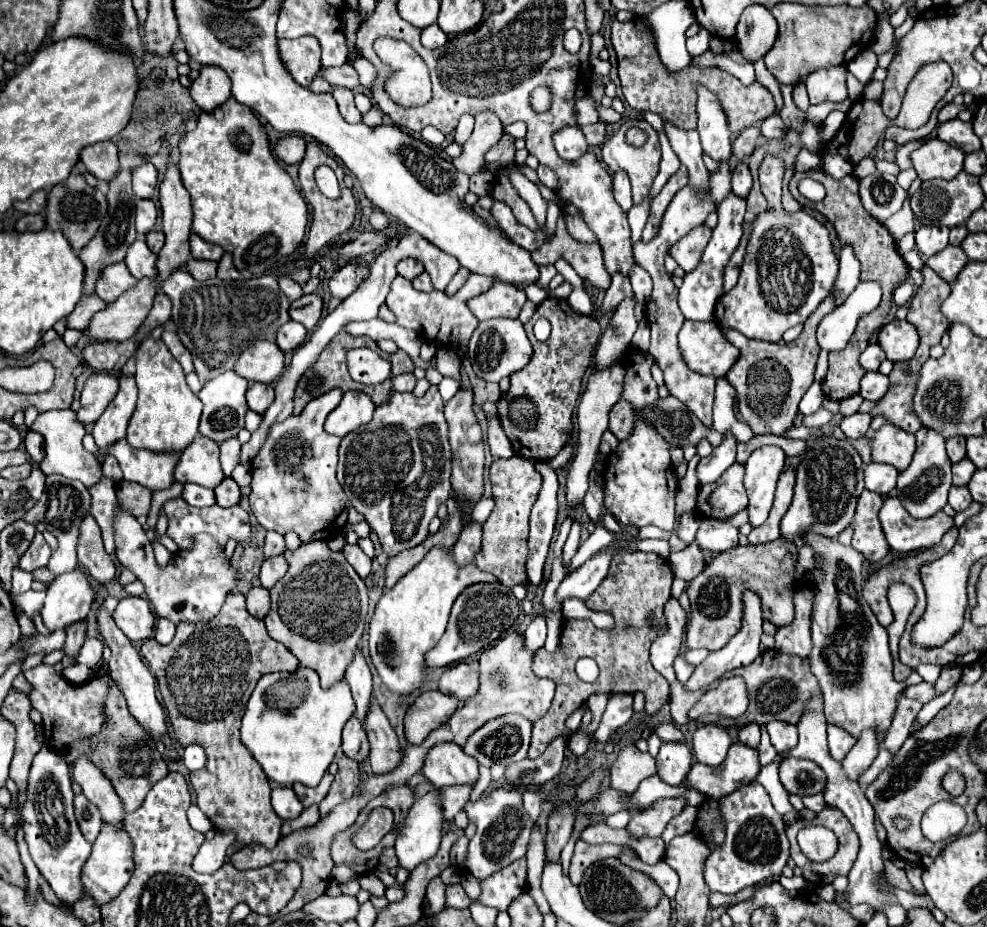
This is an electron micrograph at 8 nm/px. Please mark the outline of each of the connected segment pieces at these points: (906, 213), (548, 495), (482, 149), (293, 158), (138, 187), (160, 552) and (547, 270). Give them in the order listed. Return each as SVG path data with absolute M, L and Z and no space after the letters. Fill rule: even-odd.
M906 201L904 207L896 215L892 215L892 219L884 221L884 225L888 227L888 231L892 233L894 239L902 239L906 233L914 233L916 231L914 229L914 213L910 209L910 203Z
M538 461L535 469L542 475L542 489L540 495L532 507L530 515L530 535L528 535L528 563L526 573L528 581L532 585L538 585L542 581L542 569L548 553L548 545L554 533L556 523L556 491L558 491L558 475L545 462Z
M492 111L476 113L476 127L470 139L464 143L462 157L452 159L458 171L464 171L468 175L474 175L484 165L484 153L498 143L502 135L502 123Z
M284 135L274 145L276 157L286 165L298 165L306 155L306 141L298 135Z
M142 163L132 169L132 189L136 197L140 199L152 197L156 189L156 181L158 181L158 173L152 163Z
M152 543L152 545L154 545L156 563L158 563L160 567L166 567L166 565L168 565L168 561L170 561L170 557L172 557L172 553L170 553L164 545L160 545L160 543Z
M540 265L540 277L538 277L538 281L536 281L536 285L540 285L540 287L548 287L548 283L550 283L550 279L556 275L556 269L554 269L554 265Z

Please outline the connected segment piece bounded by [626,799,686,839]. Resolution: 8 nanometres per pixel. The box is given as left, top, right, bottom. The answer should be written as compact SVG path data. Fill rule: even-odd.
M660 799L660 801L652 803L652 807L640 811L640 813L632 813L632 819L630 819L626 831L634 839L660 837L668 825L668 821L674 815L678 815L684 809L684 805L686 803L682 799Z

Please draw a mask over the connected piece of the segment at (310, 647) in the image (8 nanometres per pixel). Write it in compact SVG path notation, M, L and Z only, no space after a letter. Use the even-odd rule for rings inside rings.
M314 539L302 543L296 551L284 551L284 557L290 565L286 575L270 589L272 609L266 615L264 623L272 639L286 645L300 661L300 665L314 669L320 675L320 683L324 689L340 683L344 679L346 667L352 663L358 643L362 639L366 613L368 613L368 591L360 575L350 567L344 559L342 551L332 551L326 541Z

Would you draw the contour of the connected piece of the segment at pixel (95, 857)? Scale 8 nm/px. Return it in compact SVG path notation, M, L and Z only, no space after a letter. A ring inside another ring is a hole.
M104 823L102 825L102 831L92 847L92 855L90 855L88 863L84 865L84 893L92 895L98 905L116 897L120 893L120 889L130 881L130 877L134 873L134 855L132 855L134 851L132 849L134 849L132 839L130 839L128 831L124 829L124 823L120 823L120 825Z

